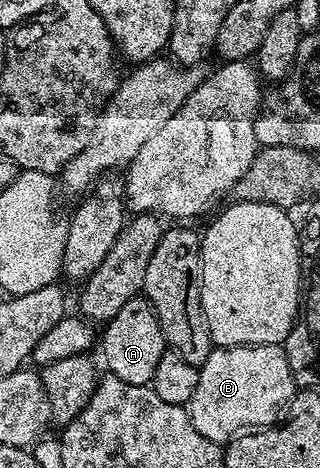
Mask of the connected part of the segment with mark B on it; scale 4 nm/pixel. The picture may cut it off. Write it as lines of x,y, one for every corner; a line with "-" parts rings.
278,343
248,347
212,346
209,357
205,357
198,368
197,389
193,389
193,397
185,404
187,415
201,437
220,445
230,443
248,429
278,424
297,394
289,357

